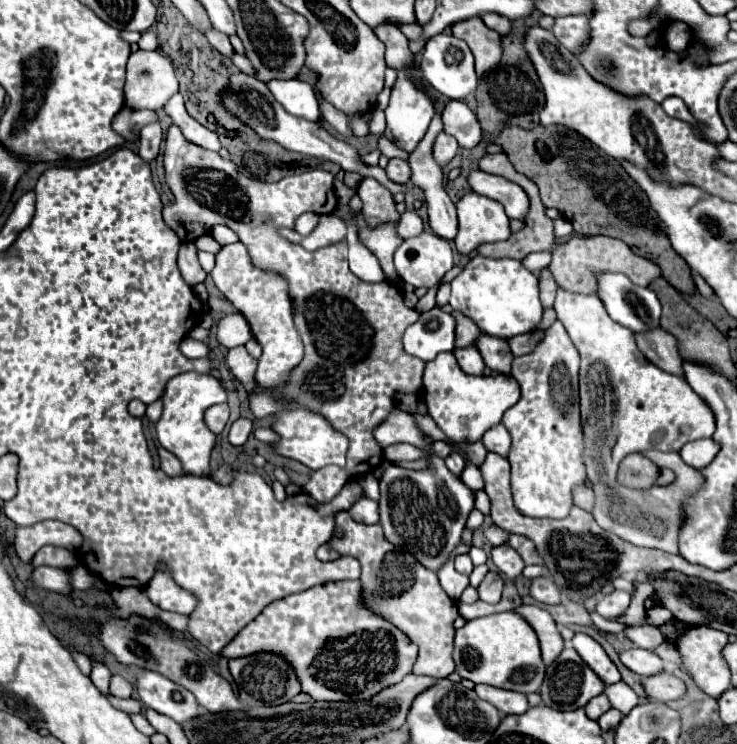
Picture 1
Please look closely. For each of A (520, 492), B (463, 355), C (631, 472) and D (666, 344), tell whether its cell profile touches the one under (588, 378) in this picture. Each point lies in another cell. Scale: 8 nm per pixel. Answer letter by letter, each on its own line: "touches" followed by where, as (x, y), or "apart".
A: touches (579, 396)
B: apart
C: touches (621, 461)
D: touches (652, 362)

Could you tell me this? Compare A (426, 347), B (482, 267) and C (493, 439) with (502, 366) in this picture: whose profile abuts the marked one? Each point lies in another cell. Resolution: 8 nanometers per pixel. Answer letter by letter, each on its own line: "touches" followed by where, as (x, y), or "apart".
A: apart
B: touches (494, 336)
C: apart

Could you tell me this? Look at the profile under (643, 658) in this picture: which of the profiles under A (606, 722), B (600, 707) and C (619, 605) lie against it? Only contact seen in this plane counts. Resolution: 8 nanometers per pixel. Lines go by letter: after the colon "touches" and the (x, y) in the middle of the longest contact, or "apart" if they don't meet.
A: apart
B: apart
C: apart

